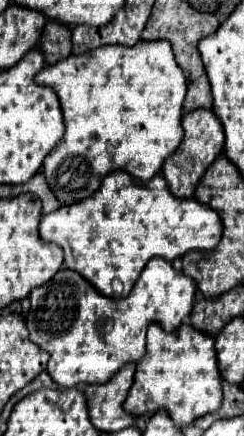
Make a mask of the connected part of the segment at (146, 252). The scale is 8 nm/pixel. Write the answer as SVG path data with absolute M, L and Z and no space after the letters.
M123 171L107 175L95 197L75 205L63 205L55 213L43 215L39 223L39 237L45 243L55 243L63 249L67 269L73 269L83 279L91 281L91 285L101 295L115 298L129 295L133 283L137 281L149 259L161 257L165 261L175 261L189 251L213 249L219 243L221 231L223 225L219 225L219 215L213 209L207 209L207 205L199 205L199 201L195 199L179 201L177 197L171 197L171 193L167 193L167 183L161 175L155 175L151 181L135 181Z

